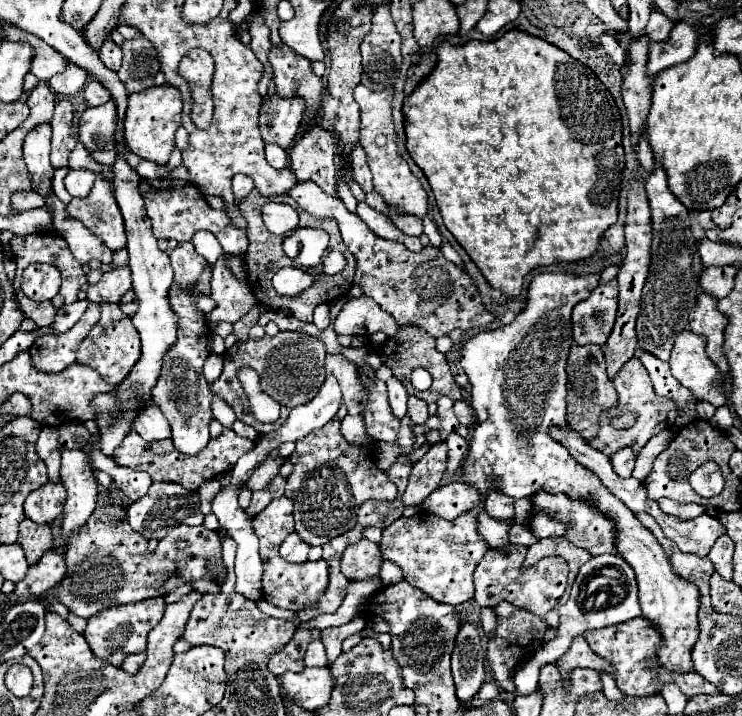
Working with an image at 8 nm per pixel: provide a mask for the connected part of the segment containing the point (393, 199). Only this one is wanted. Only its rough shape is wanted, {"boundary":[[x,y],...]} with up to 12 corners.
{"boundary":[[358,84],[360,144],[374,190],[422,218],[428,194],[398,152],[394,90]]}

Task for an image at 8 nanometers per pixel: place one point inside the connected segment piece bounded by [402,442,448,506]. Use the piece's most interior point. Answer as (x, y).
(426, 476)

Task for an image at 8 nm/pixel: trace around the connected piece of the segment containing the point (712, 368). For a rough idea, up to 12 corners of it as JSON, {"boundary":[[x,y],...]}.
{"boundary":[[684,330],[670,368],[696,400],[726,402],[704,336]]}

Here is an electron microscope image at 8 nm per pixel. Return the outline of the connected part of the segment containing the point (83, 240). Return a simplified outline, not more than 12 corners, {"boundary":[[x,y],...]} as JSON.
{"boundary":[[50,196],[54,228],[80,264],[112,262],[112,252],[82,222],[68,218],[64,202]]}

